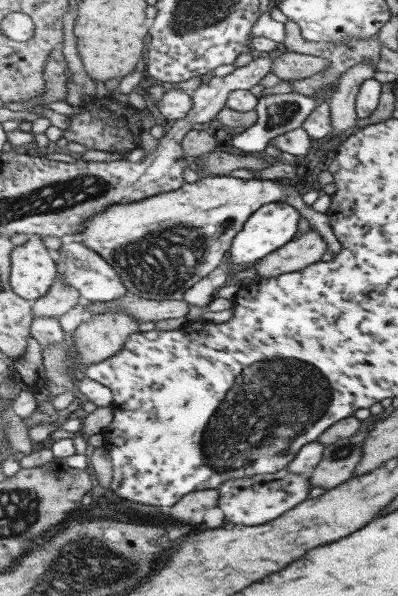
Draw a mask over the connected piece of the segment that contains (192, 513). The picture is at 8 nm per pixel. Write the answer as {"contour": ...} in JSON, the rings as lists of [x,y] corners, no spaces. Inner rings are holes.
{"contour":[[[221,489],[194,491],[181,498],[167,512],[176,520],[185,523],[203,523],[205,513],[213,507],[219,507],[219,496],[221,496]]]}

